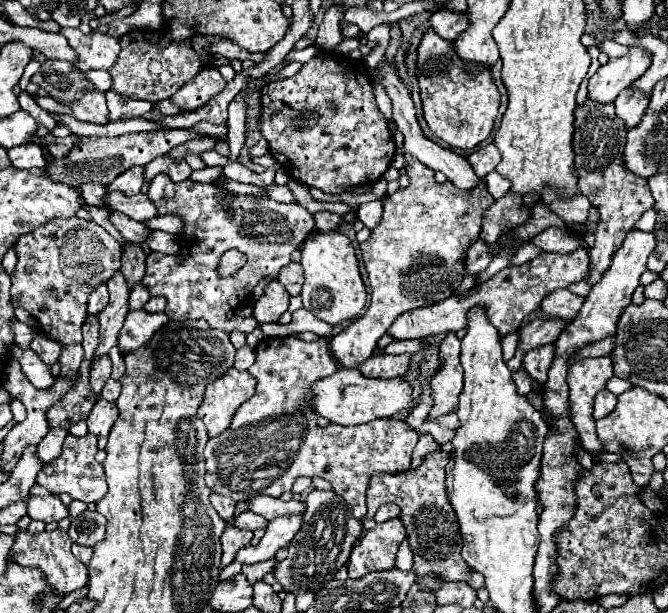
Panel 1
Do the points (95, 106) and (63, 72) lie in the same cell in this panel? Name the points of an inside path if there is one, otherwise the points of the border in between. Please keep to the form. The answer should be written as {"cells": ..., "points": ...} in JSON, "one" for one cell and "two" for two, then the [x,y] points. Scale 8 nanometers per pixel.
{"cells":"two","points":[[68,105],[70,105],[72,101],[75,101],[78,97],[80,97],[82,89],[96,89]]}

